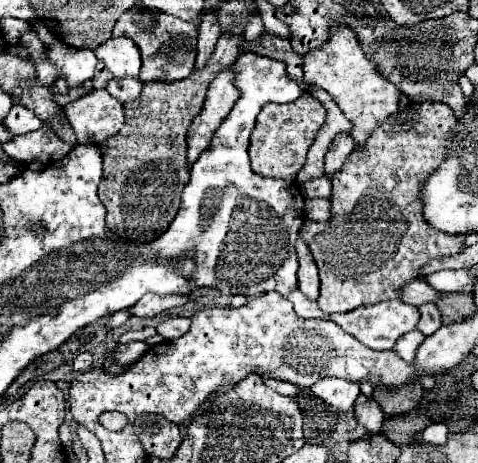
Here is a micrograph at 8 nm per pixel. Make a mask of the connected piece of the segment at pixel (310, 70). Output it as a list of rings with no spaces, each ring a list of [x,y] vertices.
[[[330,25],[324,47],[312,49],[304,55],[304,71],[310,85],[320,85],[334,97],[338,107],[352,121],[352,137],[360,145],[370,137],[374,127],[396,115],[400,107],[400,91],[386,81],[376,69],[376,63],[362,53],[360,39],[348,25]]]

